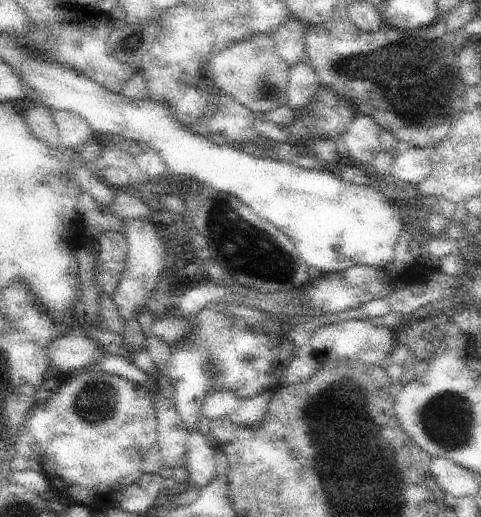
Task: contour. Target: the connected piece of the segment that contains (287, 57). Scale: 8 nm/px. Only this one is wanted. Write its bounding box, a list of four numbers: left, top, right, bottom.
[273,18,307,68]

